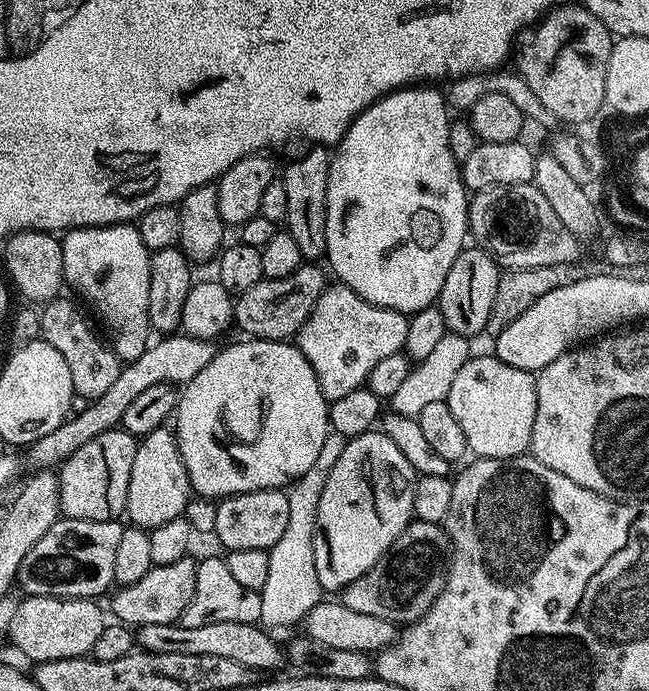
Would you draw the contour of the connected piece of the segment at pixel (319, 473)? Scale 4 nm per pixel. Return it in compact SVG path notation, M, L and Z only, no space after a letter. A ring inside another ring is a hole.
M329 431L326 442L322 442L322 450L318 458L312 460L310 470L300 476L287 489L290 502L290 522L286 522L286 530L282 530L282 538L267 549L270 558L270 571L266 577L266 586L261 590L262 614L259 623L265 629L288 628L291 624L299 625L305 616L318 606L325 595L324 587L318 582L316 569L316 544L318 548L318 500L322 498L322 490L326 486L326 478L330 478L330 470L334 470L334 462L342 454L346 437L334 431Z

